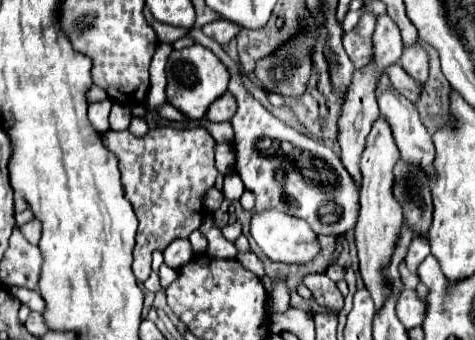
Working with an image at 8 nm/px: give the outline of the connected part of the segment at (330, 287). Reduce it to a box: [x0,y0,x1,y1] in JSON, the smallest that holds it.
[302,274,344,310]

